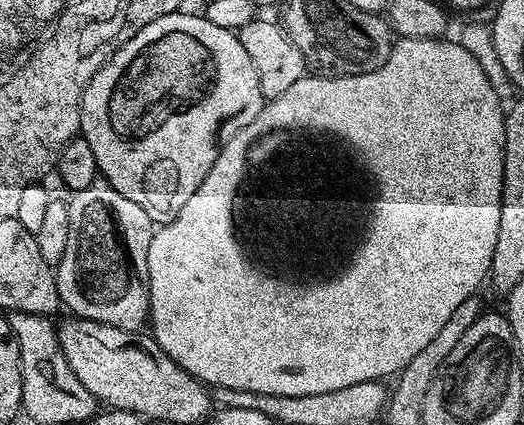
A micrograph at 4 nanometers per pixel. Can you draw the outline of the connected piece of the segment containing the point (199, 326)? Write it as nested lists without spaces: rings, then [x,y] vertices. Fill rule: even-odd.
[[[398,38],[391,45],[390,58],[384,64],[380,64],[378,70],[367,74],[343,74],[340,80],[323,80],[318,76],[304,76],[284,96],[269,99],[263,105],[262,111],[255,114],[245,124],[239,125],[230,139],[225,139],[224,145],[219,149],[216,160],[204,176],[204,184],[196,188],[196,192],[180,208],[180,212],[172,221],[159,225],[155,229],[152,240],[148,244],[148,284],[150,285],[150,316],[148,319],[152,337],[160,344],[160,348],[180,368],[184,368],[191,376],[207,387],[236,388],[240,392],[256,392],[257,394],[275,394],[276,396],[316,396],[316,392],[336,392],[336,388],[348,388],[348,384],[360,384],[361,382],[377,382],[397,375],[404,369],[408,360],[420,352],[420,348],[428,348],[428,344],[448,324],[452,312],[464,304],[464,300],[475,297],[479,293],[478,285],[487,281],[490,265],[492,264],[492,252],[496,252],[496,232],[500,232],[500,204],[502,203],[502,185],[504,184],[504,148],[506,147],[506,116],[504,113],[503,99],[488,84],[488,76],[484,76],[484,68],[476,64],[472,52],[463,48],[461,42],[451,40],[446,42],[441,38]],[[326,190],[350,190],[350,198],[358,198],[358,190],[366,190],[366,214],[358,214],[358,222],[350,222],[350,214],[342,214],[342,222],[318,222],[318,214],[326,214]],[[294,262],[342,262],[342,270],[326,270],[326,278],[310,278],[310,270],[302,270],[302,278],[270,278],[270,270],[294,270]]]

